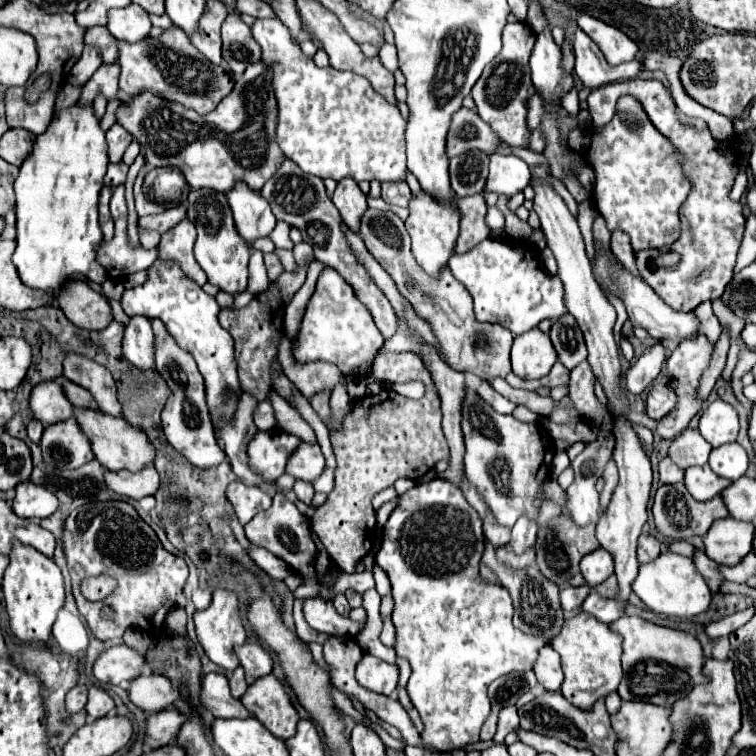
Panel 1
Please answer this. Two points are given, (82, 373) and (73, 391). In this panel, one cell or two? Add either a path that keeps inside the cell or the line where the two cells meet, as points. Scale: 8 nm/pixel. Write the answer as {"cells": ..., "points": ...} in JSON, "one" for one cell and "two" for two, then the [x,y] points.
{"cells":"two","points":[[62,379],[71,380],[74,384],[89,390],[98,403],[99,411]]}

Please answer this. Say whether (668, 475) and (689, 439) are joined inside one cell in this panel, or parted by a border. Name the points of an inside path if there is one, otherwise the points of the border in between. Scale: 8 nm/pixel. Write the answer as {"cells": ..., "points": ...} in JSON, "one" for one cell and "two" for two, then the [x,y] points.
{"cells":"two","points":[[667,455],[680,468],[682,468],[682,470],[685,471]]}

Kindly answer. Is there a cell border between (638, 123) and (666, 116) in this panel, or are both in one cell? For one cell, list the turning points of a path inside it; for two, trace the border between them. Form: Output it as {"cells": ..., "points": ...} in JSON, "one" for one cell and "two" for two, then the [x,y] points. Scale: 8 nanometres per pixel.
{"cells":"two","points":[[631,97],[637,98],[642,103],[647,117],[672,143]]}

